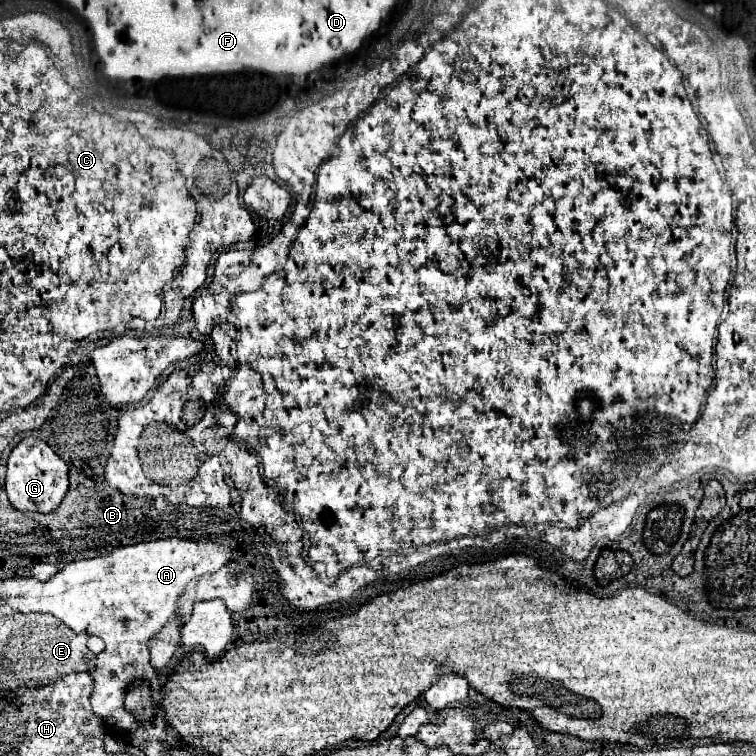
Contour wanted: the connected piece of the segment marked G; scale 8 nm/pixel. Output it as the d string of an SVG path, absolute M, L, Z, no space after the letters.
M28 436L16 444L8 458L6 494L14 508L22 512L52 512L68 490L68 464L40 438Z

